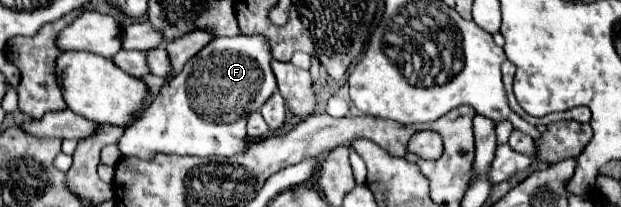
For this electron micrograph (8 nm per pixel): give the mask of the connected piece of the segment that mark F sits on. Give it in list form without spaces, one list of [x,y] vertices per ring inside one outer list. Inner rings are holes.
[[[239,34],[235,38],[213,38],[193,58],[187,60],[181,74],[169,80],[155,100],[139,114],[139,118],[125,130],[117,148],[123,158],[135,156],[153,160],[157,154],[189,154],[189,156],[231,156],[245,150],[245,124],[251,112],[257,112],[263,102],[273,96],[277,88],[275,74],[271,70],[271,46],[265,36]]]

